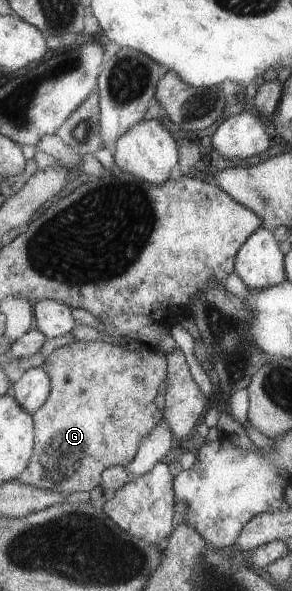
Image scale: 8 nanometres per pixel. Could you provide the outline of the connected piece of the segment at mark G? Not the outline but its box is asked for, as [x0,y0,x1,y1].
[16,340,167,495]

